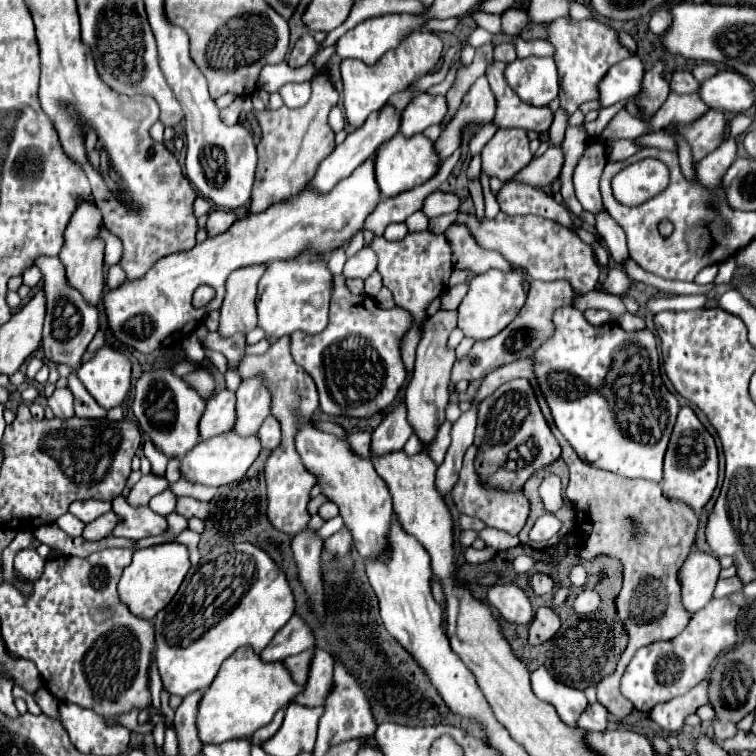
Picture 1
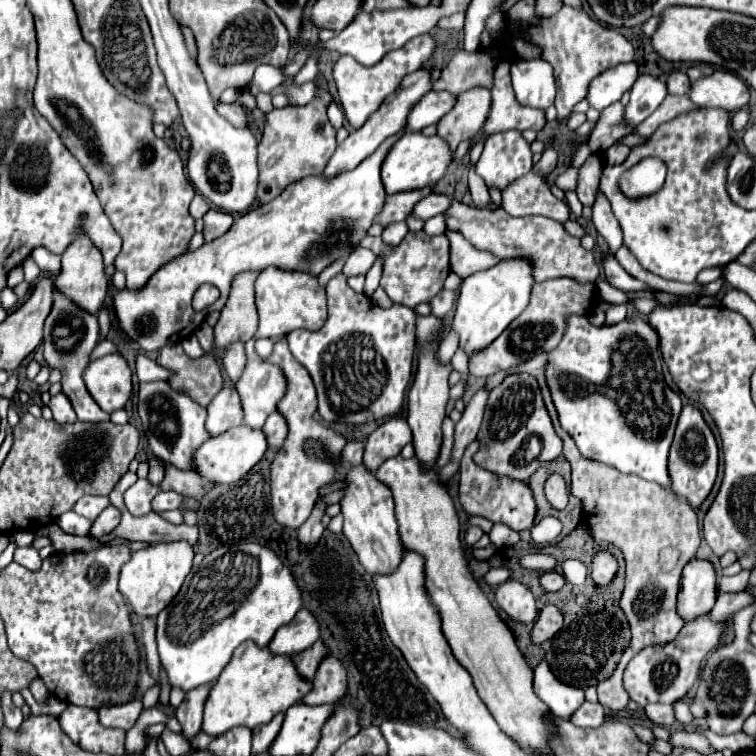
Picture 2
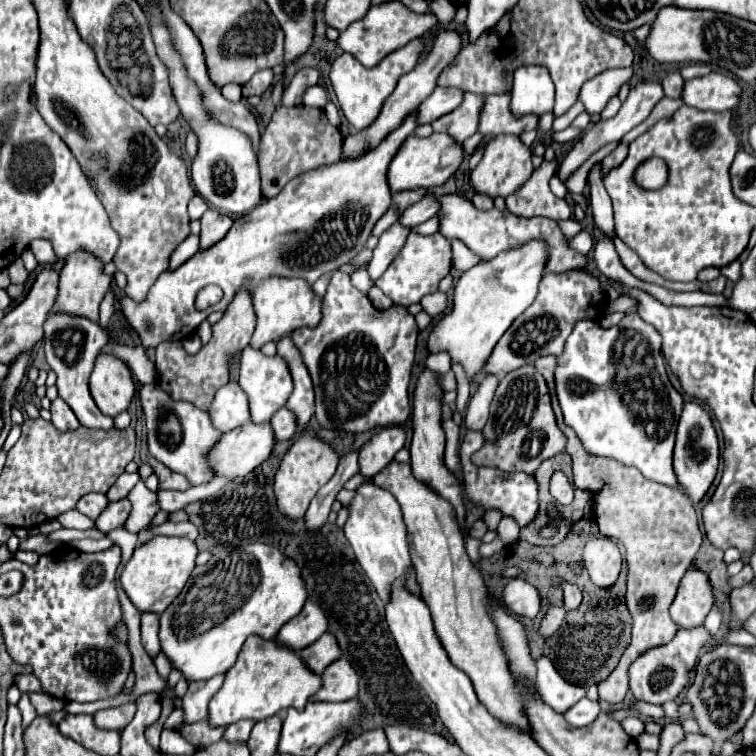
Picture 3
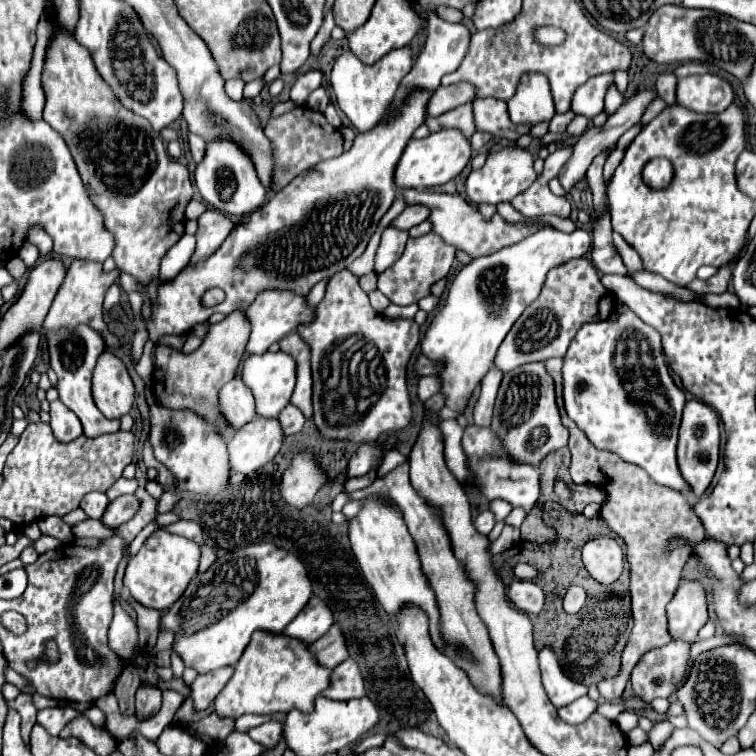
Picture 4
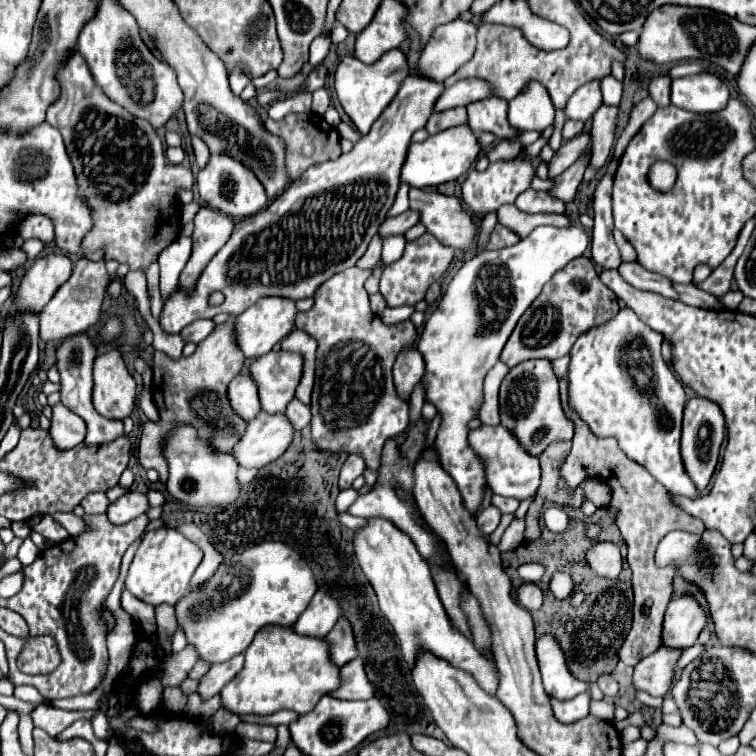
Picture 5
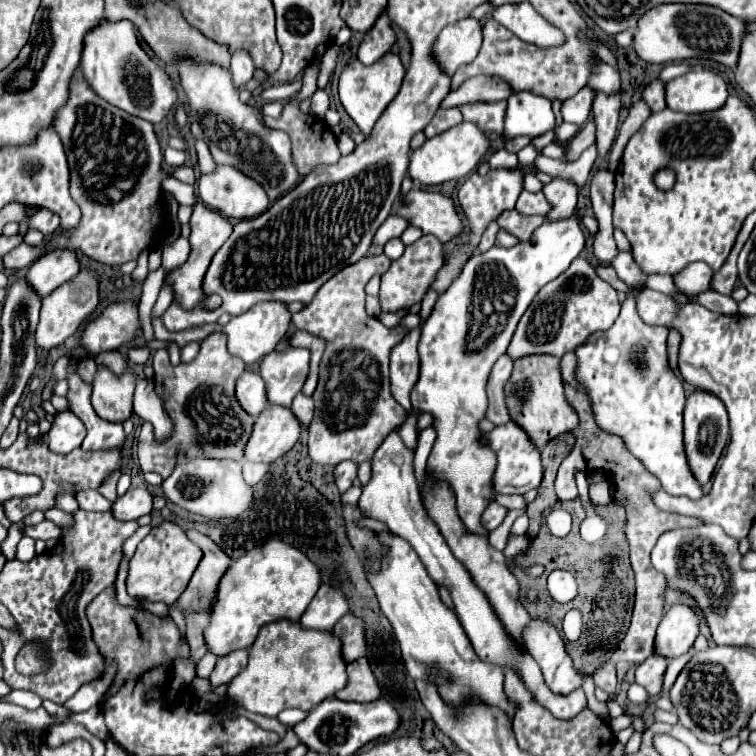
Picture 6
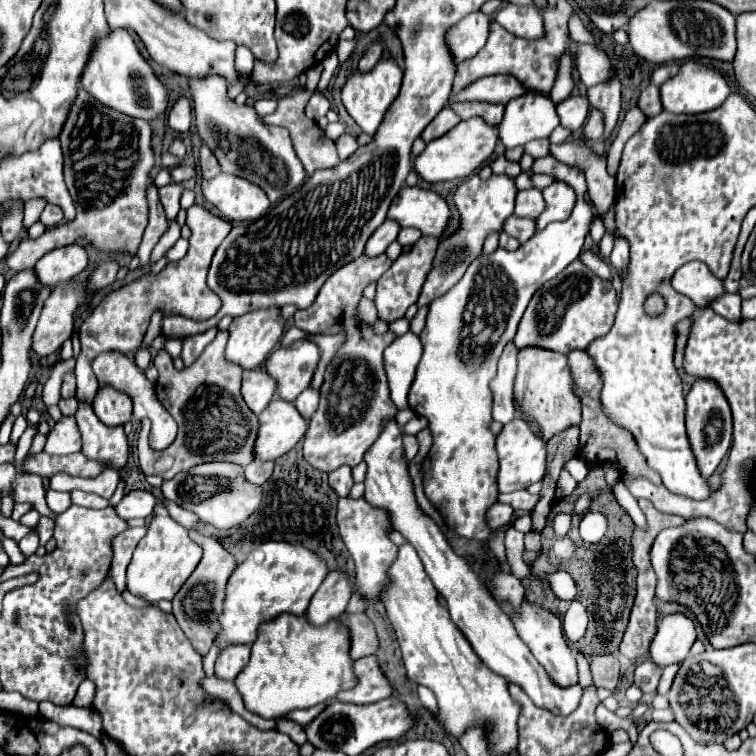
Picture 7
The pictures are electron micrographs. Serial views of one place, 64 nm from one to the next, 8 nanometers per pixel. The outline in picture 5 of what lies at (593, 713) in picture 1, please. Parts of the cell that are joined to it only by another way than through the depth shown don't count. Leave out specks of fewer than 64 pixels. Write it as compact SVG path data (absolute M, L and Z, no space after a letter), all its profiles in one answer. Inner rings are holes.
M586 692L574 696L572 700L556 700L556 698L550 698L554 716L560 722L576 722L576 720L588 716L588 702L590 702L590 698L588 698Z

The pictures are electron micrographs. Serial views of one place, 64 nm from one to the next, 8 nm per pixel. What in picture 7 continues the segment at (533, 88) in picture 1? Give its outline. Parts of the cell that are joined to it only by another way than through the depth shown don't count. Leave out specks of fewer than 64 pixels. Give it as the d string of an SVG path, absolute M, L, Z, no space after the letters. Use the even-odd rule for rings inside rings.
M524 94L506 104L504 118L500 122L502 144L506 148L526 146L532 140L548 138L558 126L554 102L542 94Z

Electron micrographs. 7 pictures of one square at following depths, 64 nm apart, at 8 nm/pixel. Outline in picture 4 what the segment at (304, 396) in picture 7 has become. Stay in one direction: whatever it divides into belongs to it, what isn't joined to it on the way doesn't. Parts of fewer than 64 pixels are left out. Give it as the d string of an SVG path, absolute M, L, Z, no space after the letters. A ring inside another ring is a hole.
M288 404L280 414L278 414L278 420L284 428L284 434L286 436L292 436L296 432L302 430L304 422L306 422L306 416L300 412L300 408L296 408L294 404Z

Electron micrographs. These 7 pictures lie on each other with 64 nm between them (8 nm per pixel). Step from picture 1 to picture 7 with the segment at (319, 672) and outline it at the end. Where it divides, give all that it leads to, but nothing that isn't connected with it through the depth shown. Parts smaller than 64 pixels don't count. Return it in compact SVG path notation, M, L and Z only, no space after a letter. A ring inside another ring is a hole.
M366 656L354 662L354 672L358 676L358 684L352 690L340 692L340 702L350 704L372 704L392 696L392 684L382 672L376 656Z

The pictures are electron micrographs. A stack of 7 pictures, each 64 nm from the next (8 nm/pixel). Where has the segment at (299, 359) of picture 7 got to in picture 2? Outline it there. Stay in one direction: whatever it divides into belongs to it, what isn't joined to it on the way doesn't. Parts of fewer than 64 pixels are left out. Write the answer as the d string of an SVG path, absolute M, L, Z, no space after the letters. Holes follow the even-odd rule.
M249 340L246 346L246 366L236 384L236 390L242 398L244 424L250 428L262 428L264 420L276 410L276 404L284 398L286 376L276 364L262 360L254 349L255 340Z

